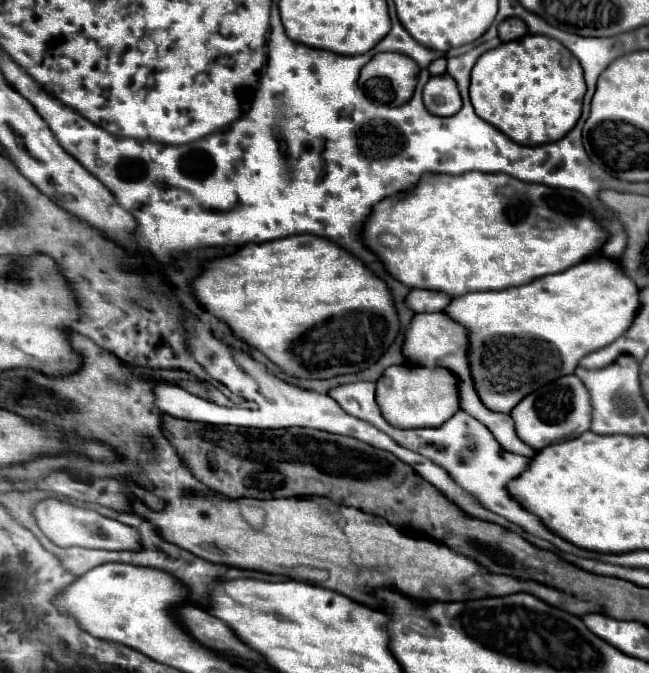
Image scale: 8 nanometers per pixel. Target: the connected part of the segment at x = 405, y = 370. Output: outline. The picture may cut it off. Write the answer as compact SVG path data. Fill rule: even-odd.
M390 366L376 382L376 402L384 420L394 428L434 428L458 412L452 374L446 370L422 370L418 366Z

